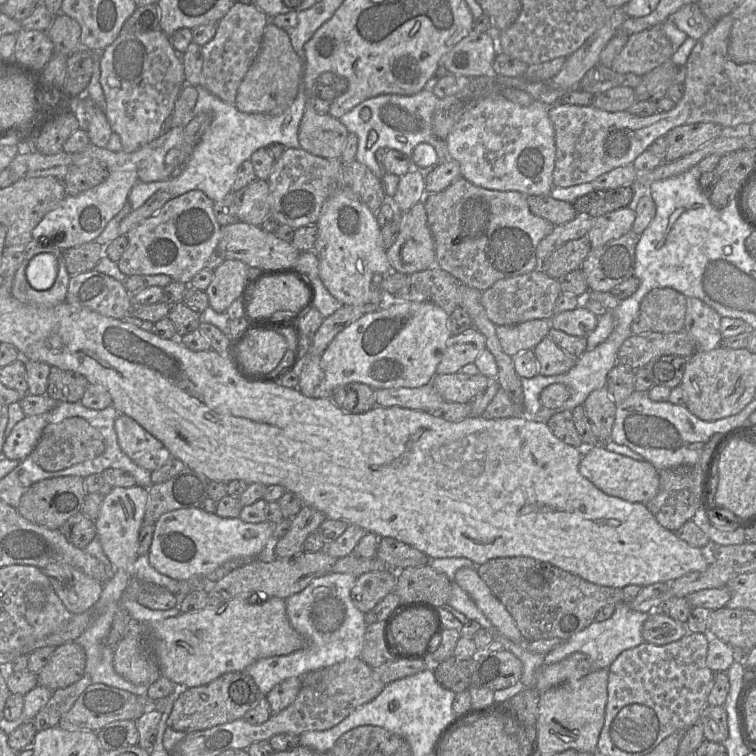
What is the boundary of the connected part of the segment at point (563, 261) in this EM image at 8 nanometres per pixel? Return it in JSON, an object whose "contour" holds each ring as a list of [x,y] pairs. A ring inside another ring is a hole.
{"contour":[[[587,236],[571,240],[555,249],[538,269],[551,278],[560,279],[568,273],[580,269],[591,250]]]}

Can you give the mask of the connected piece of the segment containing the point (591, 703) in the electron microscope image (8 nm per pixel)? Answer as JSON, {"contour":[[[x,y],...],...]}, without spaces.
{"contour":[[[600,669],[540,693],[536,730],[541,755],[552,755],[568,749],[599,755],[597,743],[604,724],[607,686],[608,669]]]}

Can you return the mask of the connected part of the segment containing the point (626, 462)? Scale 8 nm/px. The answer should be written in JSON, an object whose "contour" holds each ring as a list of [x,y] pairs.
{"contour":[[[604,445],[584,448],[578,469],[582,476],[605,494],[632,503],[647,503],[657,494],[659,488],[659,472],[650,462],[611,452]]]}

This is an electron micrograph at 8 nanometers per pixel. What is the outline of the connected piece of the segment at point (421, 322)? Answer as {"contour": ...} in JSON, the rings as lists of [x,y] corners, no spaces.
{"contour":[[[394,302],[385,309],[365,314],[339,332],[321,354],[320,366],[329,390],[354,382],[366,384],[374,390],[418,388],[432,383],[447,341],[452,336],[447,327],[448,317],[440,307],[418,302]]]}

